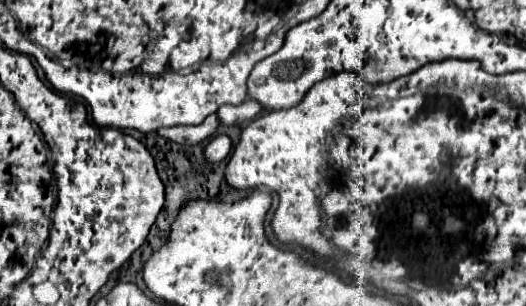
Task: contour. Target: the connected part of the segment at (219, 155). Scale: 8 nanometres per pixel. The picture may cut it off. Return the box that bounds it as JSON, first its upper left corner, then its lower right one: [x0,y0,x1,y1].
[205,135,231,161]

